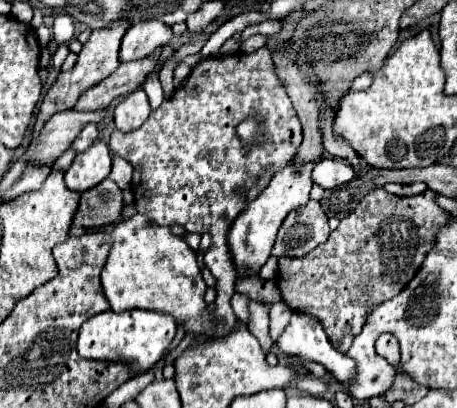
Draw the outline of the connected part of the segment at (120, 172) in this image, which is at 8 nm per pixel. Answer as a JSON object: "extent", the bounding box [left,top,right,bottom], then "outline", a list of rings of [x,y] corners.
{"extent":[109,155,133,183],"outline":[[[113,155],[113,169],[109,179],[113,179],[115,183],[131,183],[131,175],[133,175],[133,167],[129,165],[129,161],[121,159],[119,155]]]}

